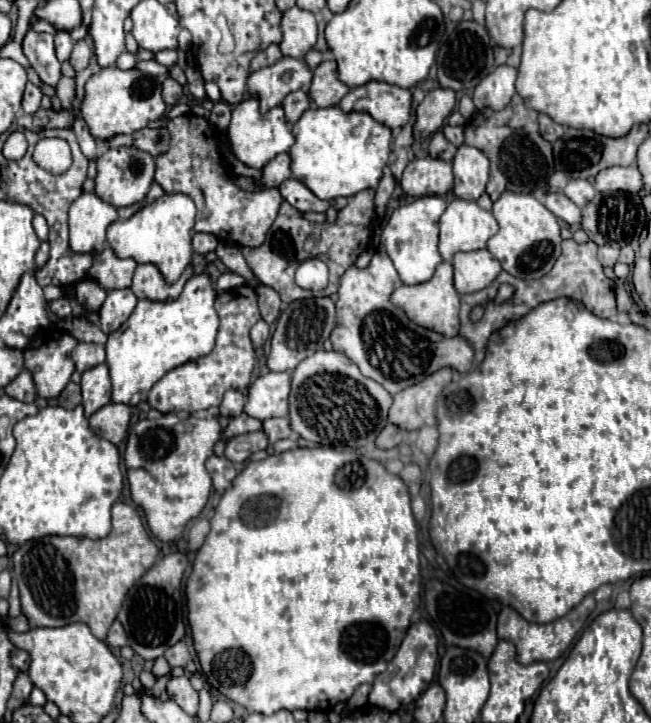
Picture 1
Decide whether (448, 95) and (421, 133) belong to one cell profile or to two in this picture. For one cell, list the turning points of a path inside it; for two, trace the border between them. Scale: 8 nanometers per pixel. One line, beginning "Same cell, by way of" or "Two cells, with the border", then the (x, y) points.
Same cell, by way of (438, 115)

